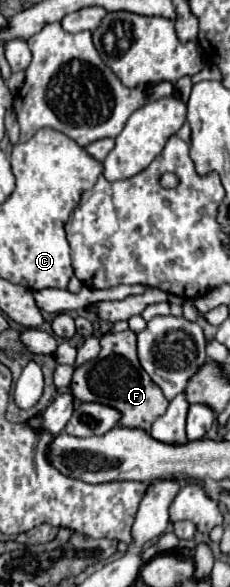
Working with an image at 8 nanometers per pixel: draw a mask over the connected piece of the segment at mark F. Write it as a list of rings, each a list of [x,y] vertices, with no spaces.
[[[131,329],[101,337],[101,353],[93,361],[75,369],[71,393],[79,401],[95,401],[117,407],[123,413],[119,425],[139,427],[145,431],[151,429],[153,421],[161,417],[169,405],[163,391],[141,369],[137,359],[137,335]]]

